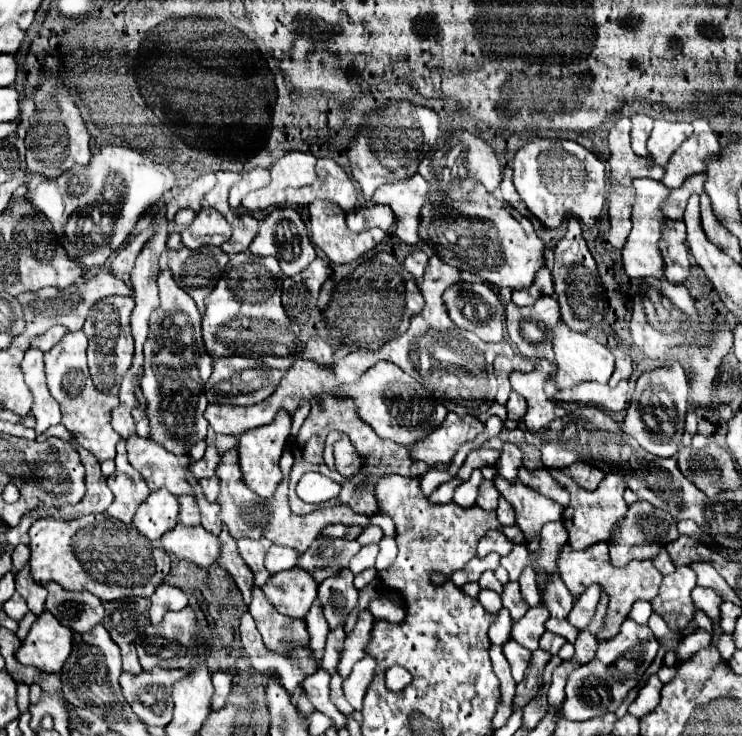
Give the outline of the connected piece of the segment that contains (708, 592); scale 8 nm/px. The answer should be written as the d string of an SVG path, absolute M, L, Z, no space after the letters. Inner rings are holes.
M697 586L697 588L693 590L693 602L695 602L697 610L705 612L713 624L719 624L719 618L721 618L721 604L723 604L723 600L721 600L721 596L719 596L715 590Z

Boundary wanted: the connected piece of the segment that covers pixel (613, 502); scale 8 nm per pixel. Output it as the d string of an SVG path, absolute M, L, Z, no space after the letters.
M549 470L550 474L562 486L569 490L571 502L563 512L563 524L567 528L567 543L575 550L585 550L585 546L591 546L595 542L611 542L615 526L623 520L623 514L627 512L627 502L623 500L623 492L627 488L625 480L619 474L607 474L603 482L597 486L597 490L589 492L579 488L575 481L566 476L561 470Z

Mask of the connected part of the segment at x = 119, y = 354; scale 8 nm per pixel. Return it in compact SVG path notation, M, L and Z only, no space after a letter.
M107 296L99 302L95 302L87 314L83 332L89 338L89 372L93 376L93 384L97 390L105 394L117 394L119 382L127 374L133 362L133 336L129 326L129 316L135 306L133 296Z

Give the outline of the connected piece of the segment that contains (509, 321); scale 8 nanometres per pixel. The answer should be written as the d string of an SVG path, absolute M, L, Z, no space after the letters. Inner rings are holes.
M541 296L535 304L519 308L513 302L505 306L505 324L511 342L525 358L555 360L551 350L551 330L559 322L559 304L551 296ZM541 302L541 322L539 322Z

